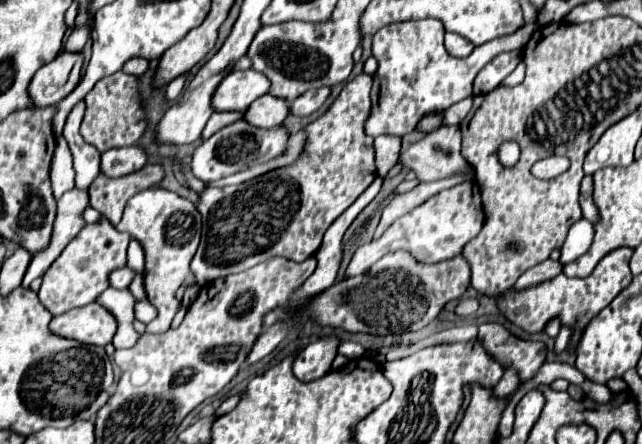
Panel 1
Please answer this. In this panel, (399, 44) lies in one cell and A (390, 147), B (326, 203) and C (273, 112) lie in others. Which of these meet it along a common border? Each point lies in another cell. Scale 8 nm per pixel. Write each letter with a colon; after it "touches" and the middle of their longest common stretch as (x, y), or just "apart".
A: touches (388, 134)
B: touches (365, 123)
C: apart

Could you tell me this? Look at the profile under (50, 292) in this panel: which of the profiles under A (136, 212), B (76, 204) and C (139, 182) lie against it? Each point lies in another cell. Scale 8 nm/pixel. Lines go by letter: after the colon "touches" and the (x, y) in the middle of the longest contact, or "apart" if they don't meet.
A: touches (123, 231)
B: touches (62, 250)
C: touches (108, 220)

